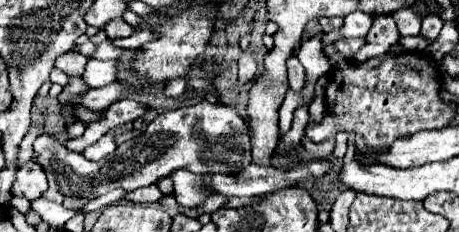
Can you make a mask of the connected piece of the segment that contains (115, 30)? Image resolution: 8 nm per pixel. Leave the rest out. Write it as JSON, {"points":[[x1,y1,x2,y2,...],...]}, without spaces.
{"points":[[113,19,113,21,107,23,107,27,105,27,105,33,107,33,107,37,109,37,111,41,129,37,129,35,133,35,133,31,135,31,135,29,133,29,129,23,125,23,123,19]]}

